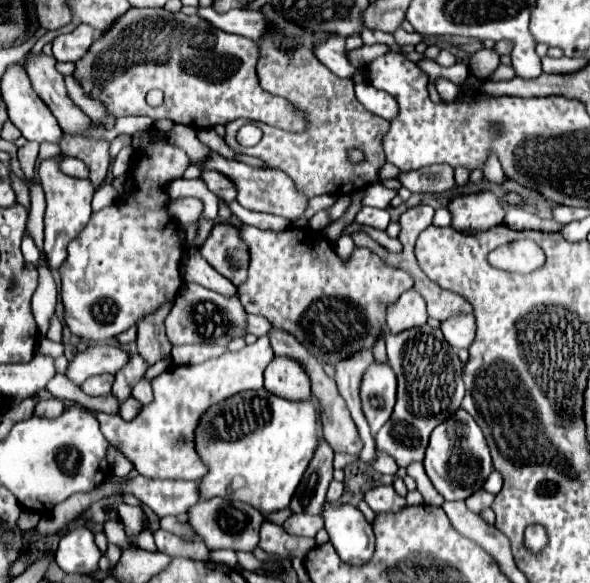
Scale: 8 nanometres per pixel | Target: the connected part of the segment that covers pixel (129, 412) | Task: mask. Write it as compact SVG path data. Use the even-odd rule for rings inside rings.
M127 398L127 400L121 404L119 414L121 414L123 420L133 420L133 418L139 414L139 410L141 410L141 404L139 404L135 398Z

